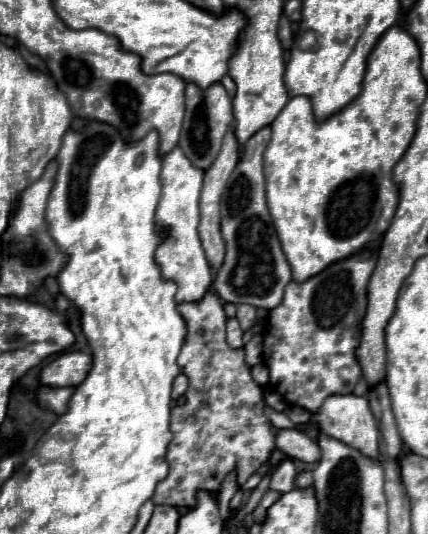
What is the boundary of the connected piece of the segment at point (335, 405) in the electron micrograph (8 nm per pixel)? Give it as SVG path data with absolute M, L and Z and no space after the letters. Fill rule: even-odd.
M357 395L327 397L327 401L321 407L321 411L317 415L313 415L311 419L319 421L321 429L327 435L331 435L337 441L361 451L365 457L369 457L369 459L377 459L379 457L379 429L377 429L377 421L375 421L375 417L371 413L367 397L357 397Z

